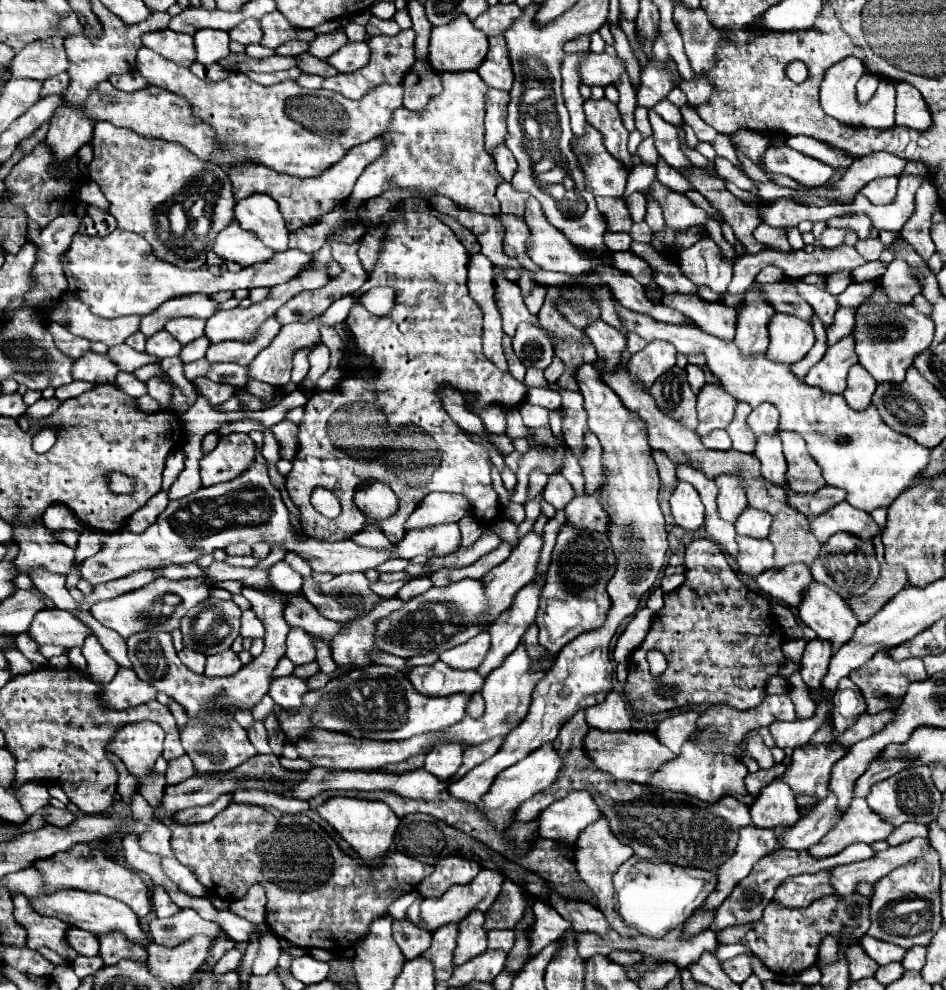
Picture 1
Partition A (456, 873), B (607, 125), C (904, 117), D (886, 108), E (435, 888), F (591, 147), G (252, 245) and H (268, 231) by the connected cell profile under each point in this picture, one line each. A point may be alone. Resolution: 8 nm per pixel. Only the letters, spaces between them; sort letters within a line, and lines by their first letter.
A E
B
C
D
F
G
H

